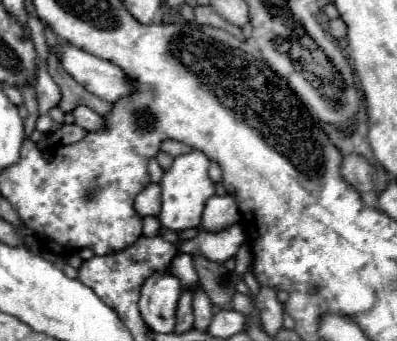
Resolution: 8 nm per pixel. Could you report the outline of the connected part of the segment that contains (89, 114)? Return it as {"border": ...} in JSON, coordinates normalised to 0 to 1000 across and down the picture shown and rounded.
{"border":[[[194,311],[194,323],[184,323],[184,340],[189,340],[189,364],[199,364],[204,375],[224,381],[224,387],[259,387],[264,381],[264,358],[259,346],[224,323],[219,311]]]}

